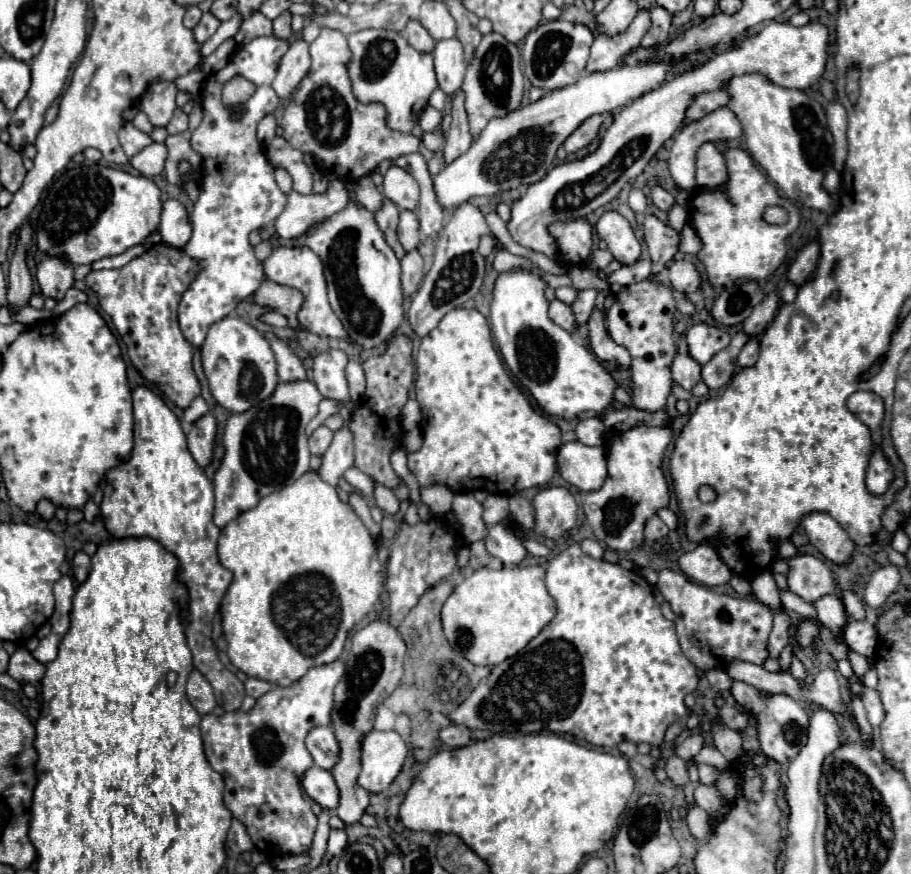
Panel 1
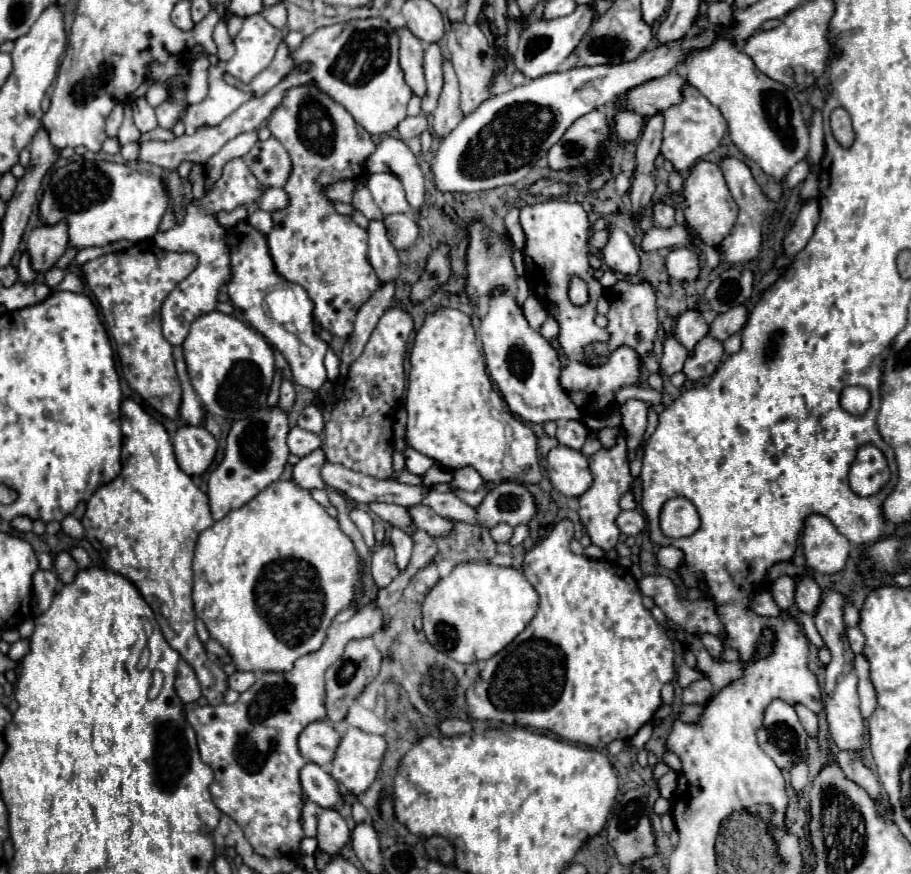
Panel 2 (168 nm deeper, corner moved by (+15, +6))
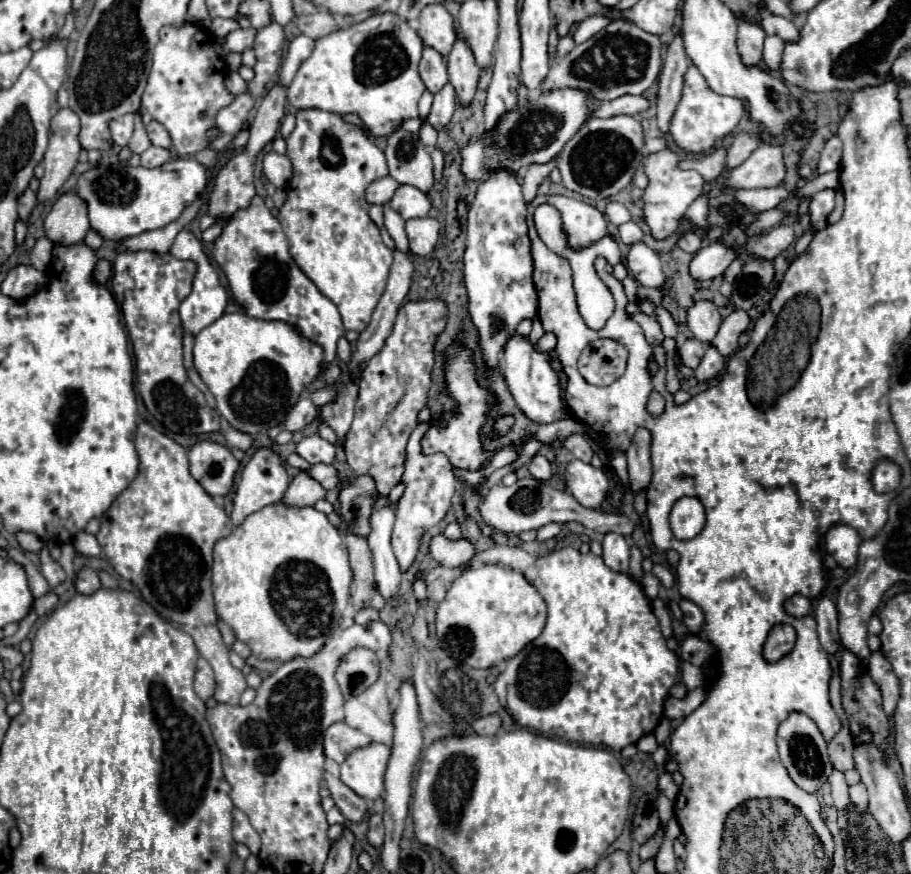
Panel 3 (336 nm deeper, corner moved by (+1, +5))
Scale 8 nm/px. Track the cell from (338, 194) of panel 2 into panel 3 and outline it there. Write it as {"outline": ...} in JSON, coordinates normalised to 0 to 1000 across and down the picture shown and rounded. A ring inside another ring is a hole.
{"outline":[[[417,203],[417,205],[413,205],[413,207],[408,207],[404,212],[404,216],[402,216],[402,230],[406,235],[411,235],[411,232],[413,235],[422,235],[422,232],[426,232],[430,228],[435,214],[437,214],[437,209],[432,209],[432,205]]]}

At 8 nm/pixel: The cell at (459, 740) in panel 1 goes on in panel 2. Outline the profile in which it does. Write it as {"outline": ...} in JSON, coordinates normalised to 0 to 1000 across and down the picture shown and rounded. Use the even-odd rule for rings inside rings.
{"outline":[[[494,822],[494,824],[487,824],[483,828],[483,838],[487,842],[503,842],[503,840],[514,840],[518,838],[518,828],[516,824],[505,824],[505,822]]]}

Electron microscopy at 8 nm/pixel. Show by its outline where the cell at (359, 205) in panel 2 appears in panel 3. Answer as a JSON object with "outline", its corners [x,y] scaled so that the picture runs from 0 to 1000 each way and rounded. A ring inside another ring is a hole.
{"outline":[[[419,235],[419,241],[422,241],[422,257],[424,257],[428,271],[432,273],[435,285],[448,289],[448,271],[443,267],[443,251],[428,235]]]}

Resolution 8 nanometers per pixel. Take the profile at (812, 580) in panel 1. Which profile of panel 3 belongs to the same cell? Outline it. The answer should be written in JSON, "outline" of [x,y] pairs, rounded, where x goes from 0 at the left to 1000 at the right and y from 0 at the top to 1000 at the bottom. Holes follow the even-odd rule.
{"outline":[[[900,683],[896,690],[894,708],[898,713],[898,729],[900,729],[900,738],[905,740],[905,745],[909,745],[909,747],[922,745],[924,738],[922,738],[922,729],[920,729],[918,690],[909,683]]]}

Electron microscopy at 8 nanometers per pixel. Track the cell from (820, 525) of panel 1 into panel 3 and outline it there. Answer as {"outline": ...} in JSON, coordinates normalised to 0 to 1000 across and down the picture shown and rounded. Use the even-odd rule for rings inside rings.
{"outline":[[[915,601],[907,610],[907,630],[918,640],[924,651],[933,651],[942,644],[944,612],[931,601]]]}

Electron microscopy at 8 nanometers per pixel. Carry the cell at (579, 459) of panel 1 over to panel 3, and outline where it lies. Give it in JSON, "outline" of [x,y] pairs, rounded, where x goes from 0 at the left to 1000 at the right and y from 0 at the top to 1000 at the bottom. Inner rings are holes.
{"outline":[[[630,525],[621,534],[621,557],[637,578],[654,582],[665,571],[670,553],[661,537],[654,537],[637,525]]]}

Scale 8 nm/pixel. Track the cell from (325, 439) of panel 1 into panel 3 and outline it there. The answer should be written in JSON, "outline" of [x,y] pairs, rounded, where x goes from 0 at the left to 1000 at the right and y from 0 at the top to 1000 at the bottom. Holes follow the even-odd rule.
{"outline":[[[340,498],[340,500],[334,500],[327,507],[325,518],[329,523],[334,523],[342,532],[347,532],[347,530],[364,530],[367,523],[369,523],[369,511],[364,507],[360,507],[358,502],[353,502],[351,498]]]}

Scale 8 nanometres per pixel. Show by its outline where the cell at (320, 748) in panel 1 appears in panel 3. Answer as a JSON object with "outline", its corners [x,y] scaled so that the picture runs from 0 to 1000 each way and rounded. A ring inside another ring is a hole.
{"outline":[[[367,827],[356,836],[356,864],[369,873],[375,873],[389,855],[400,855],[406,850],[406,843],[393,834],[382,832],[380,827]]]}

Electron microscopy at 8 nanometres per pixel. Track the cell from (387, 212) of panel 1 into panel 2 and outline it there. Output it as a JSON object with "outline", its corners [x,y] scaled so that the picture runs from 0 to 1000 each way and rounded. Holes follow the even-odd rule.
{"outline":[[[406,254],[404,259],[404,297],[417,320],[422,323],[435,323],[439,316],[439,297],[435,291],[435,284],[428,279],[422,254]]]}

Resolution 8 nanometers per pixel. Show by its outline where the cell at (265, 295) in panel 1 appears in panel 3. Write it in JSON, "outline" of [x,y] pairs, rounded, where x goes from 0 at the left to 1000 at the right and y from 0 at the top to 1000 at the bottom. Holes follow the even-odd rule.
{"outline":[[[281,223],[272,239],[266,239],[250,251],[244,269],[235,276],[233,292],[248,312],[255,338],[274,363],[321,372],[334,388],[353,397],[353,427],[362,422],[369,411],[369,392],[378,383],[373,358],[369,349],[327,308],[316,289],[316,273],[310,257],[299,248],[288,225]]]}

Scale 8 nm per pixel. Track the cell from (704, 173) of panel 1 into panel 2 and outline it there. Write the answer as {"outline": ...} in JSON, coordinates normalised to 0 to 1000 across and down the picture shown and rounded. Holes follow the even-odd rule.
{"outline":[[[766,185],[757,197],[753,213],[751,213],[751,231],[749,240],[753,247],[753,256],[768,270],[768,275],[782,284],[788,284],[793,275],[801,268],[806,252],[810,247],[810,236],[804,229],[804,222],[797,213],[795,199],[788,188],[782,185]]]}

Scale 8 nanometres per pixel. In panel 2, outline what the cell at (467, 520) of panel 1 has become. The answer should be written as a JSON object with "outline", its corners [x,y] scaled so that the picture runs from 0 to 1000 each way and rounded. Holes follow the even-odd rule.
{"outline":[[[529,554],[525,561],[520,561],[520,563],[509,563],[509,561],[501,561],[501,568],[503,570],[507,570],[512,577],[516,577],[516,579],[525,579],[527,574],[529,574],[529,570],[533,568],[533,563],[536,563],[536,556],[533,554]]]}

